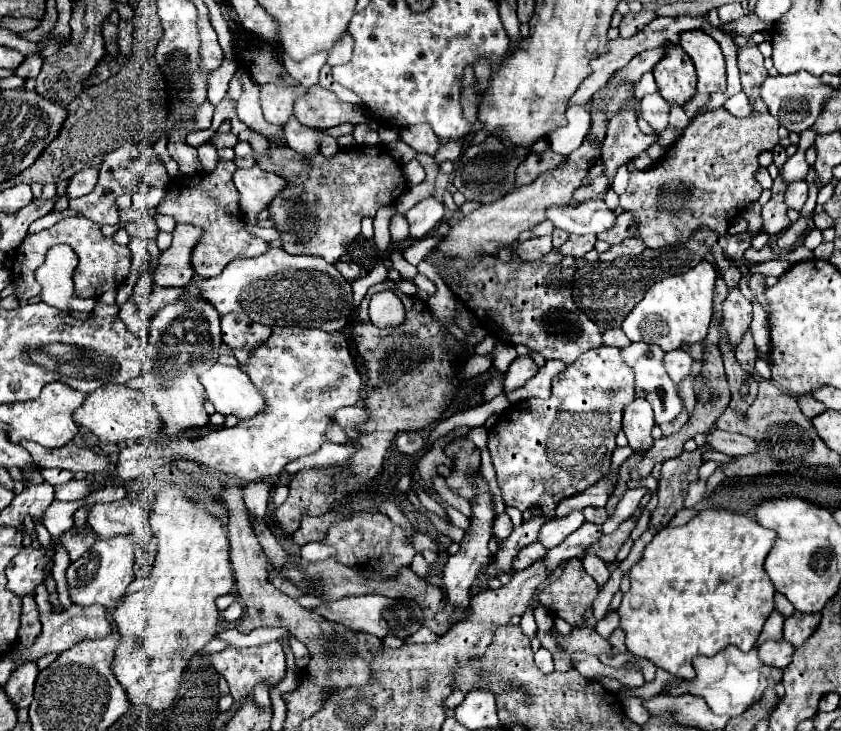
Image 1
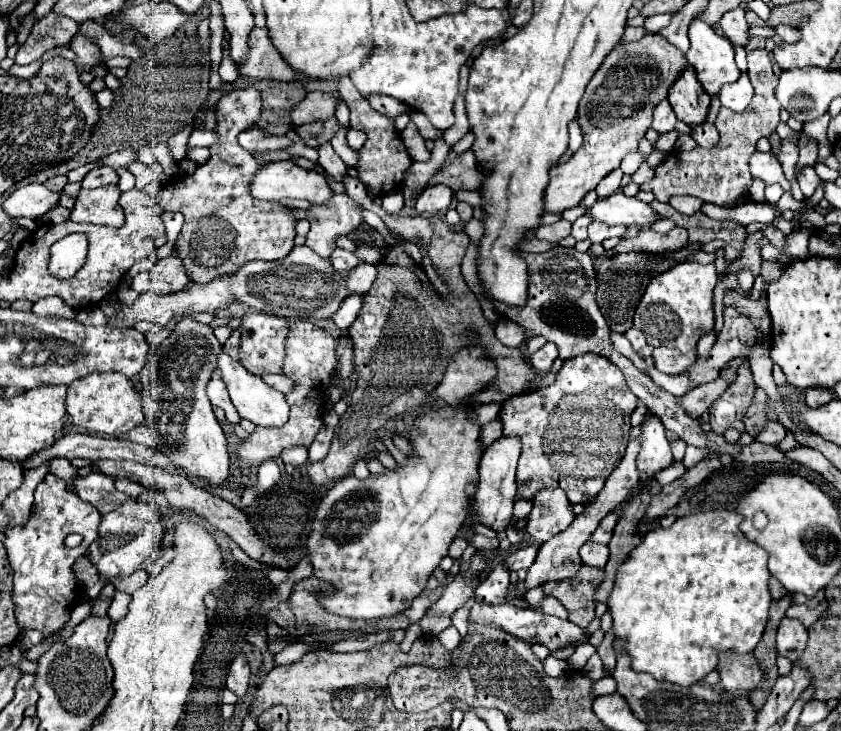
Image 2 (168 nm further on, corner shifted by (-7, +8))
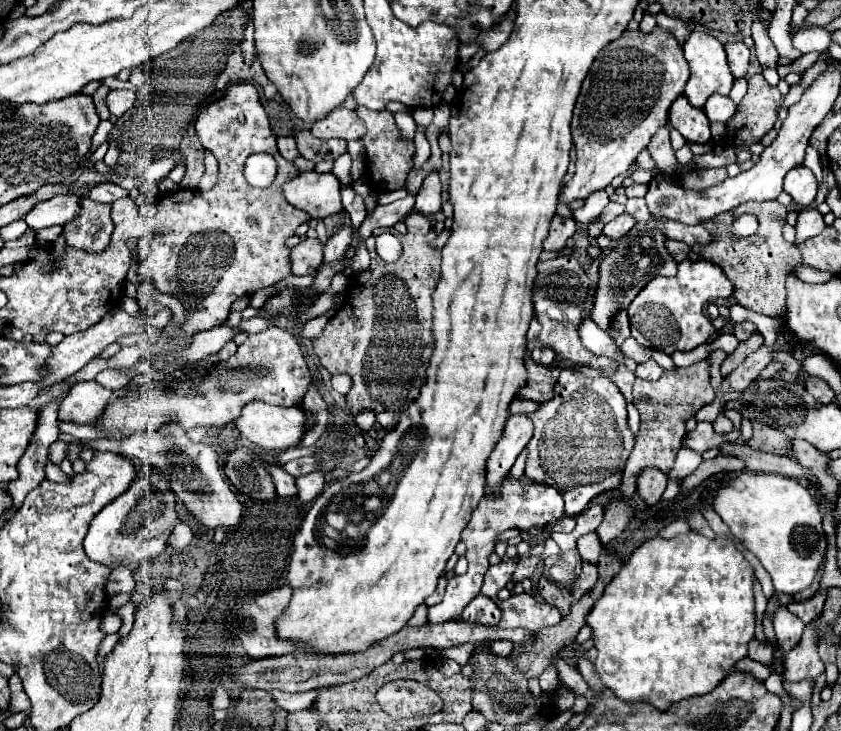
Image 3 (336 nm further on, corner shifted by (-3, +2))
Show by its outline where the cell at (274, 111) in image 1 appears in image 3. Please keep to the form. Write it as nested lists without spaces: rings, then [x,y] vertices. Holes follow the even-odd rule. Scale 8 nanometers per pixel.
[[[338,106],[324,120],[314,122],[314,126],[310,126],[310,132],[322,140],[328,138],[354,140],[354,138],[362,138],[366,128],[354,110]]]

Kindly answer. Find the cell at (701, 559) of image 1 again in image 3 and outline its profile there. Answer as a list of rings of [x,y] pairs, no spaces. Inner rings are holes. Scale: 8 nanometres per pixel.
[[[696,532],[678,534],[678,536],[670,538],[670,540],[666,540],[662,536],[656,536],[652,540],[646,540],[642,546],[638,546],[632,552],[632,556],[626,560],[626,564],[622,566],[622,570],[606,586],[602,598],[594,604],[594,608],[588,614],[586,622],[594,630],[592,638],[596,640],[596,650],[598,650],[596,670],[600,674],[604,686],[610,688],[618,698],[622,698],[626,702],[646,700],[654,708],[666,710],[672,702],[678,702],[678,700],[688,698],[688,696],[700,696],[700,694],[706,694],[710,690],[714,690],[722,682],[722,678],[732,670],[732,666],[740,658],[748,656],[748,642],[754,638],[754,628],[756,628],[756,612],[754,612],[754,568],[744,558],[742,550],[738,550],[738,546],[736,546],[736,542],[734,542],[734,538],[730,534],[722,534],[722,536],[716,536],[712,540],[706,538],[706,536],[700,536]]]

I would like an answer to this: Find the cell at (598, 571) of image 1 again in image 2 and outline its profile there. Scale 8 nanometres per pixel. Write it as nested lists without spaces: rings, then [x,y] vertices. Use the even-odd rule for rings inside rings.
[[[586,542],[580,548],[580,556],[582,556],[584,564],[596,566],[596,568],[604,568],[606,560],[608,560],[608,546],[596,544],[596,542]]]

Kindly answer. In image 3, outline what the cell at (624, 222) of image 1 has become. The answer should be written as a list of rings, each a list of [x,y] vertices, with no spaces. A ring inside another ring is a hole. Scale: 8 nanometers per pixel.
[[[776,200],[746,202],[734,212],[718,214],[702,222],[702,226],[706,226],[710,234],[714,234],[714,242],[710,242],[710,246],[694,246],[694,252],[702,254],[704,260],[714,262],[716,266],[722,268],[726,276],[730,276],[730,282],[734,284],[734,300],[740,306],[750,308],[758,314],[772,316],[772,318],[780,318],[784,314],[784,296],[786,296],[784,280],[790,274],[790,270],[802,260],[798,254],[798,246],[782,238],[782,226],[786,222],[786,212],[788,212],[786,206],[778,204]],[[742,214],[756,216],[758,234],[750,238],[734,238],[730,234],[730,226],[734,224],[734,218]]]

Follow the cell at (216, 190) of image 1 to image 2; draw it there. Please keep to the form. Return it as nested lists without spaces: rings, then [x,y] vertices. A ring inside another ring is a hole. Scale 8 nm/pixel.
[[[256,86],[232,88],[228,94],[222,94],[216,104],[214,132],[218,134],[218,142],[210,146],[210,160],[204,166],[198,166],[192,176],[166,184],[156,196],[156,204],[162,210],[178,210],[184,216],[184,226],[174,244],[174,252],[178,252],[178,258],[194,284],[210,284],[216,278],[232,276],[254,260],[282,260],[294,248],[298,222],[294,208],[282,206],[280,202],[258,200],[248,190],[254,174],[270,164],[270,160],[244,150],[238,144],[238,134],[248,126],[258,124],[260,112],[262,100]]]

